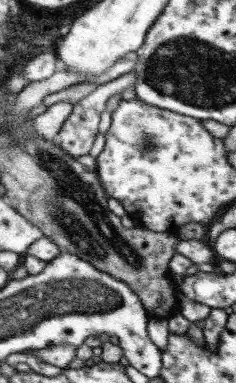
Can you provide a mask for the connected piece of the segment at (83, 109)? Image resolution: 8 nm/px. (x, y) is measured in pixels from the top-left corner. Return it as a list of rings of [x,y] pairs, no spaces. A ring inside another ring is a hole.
[[[133,71],[124,73],[113,81],[99,84],[93,92],[73,104],[71,112],[53,138],[60,151],[75,159],[87,154],[97,133],[99,113],[104,110],[107,99],[125,89],[134,89],[135,82]]]

